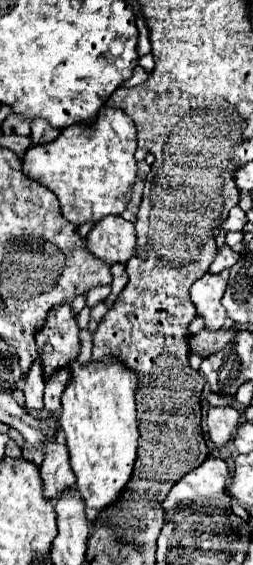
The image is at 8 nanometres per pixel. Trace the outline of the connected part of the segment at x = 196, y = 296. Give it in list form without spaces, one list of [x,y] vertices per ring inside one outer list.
[[[230,271],[222,273],[204,273],[194,285],[190,287],[190,297],[194,299],[196,313],[204,317],[208,329],[220,329],[226,321],[226,309],[222,307],[220,299],[226,291],[230,279]]]

